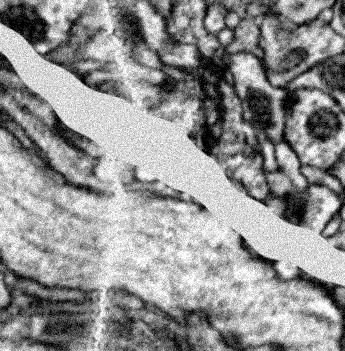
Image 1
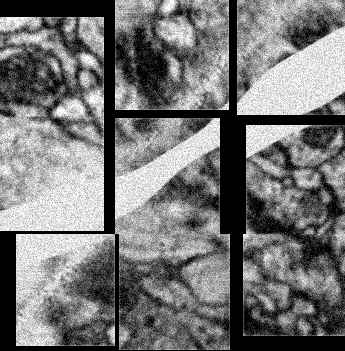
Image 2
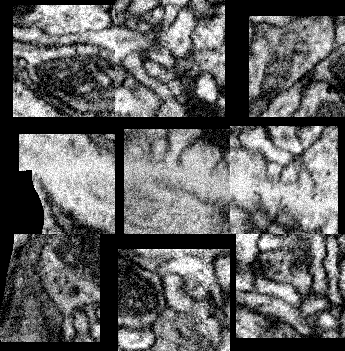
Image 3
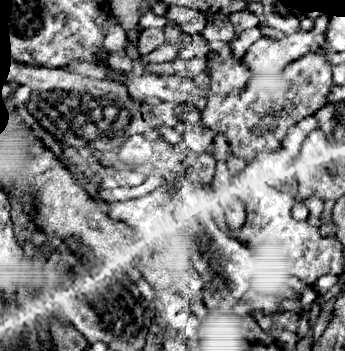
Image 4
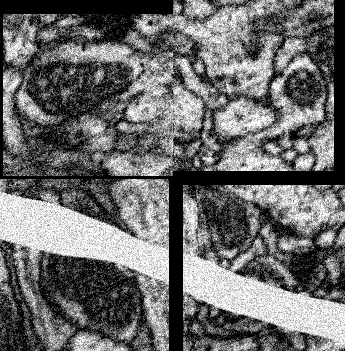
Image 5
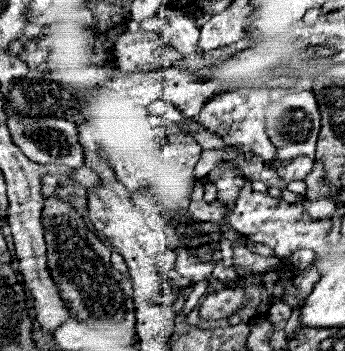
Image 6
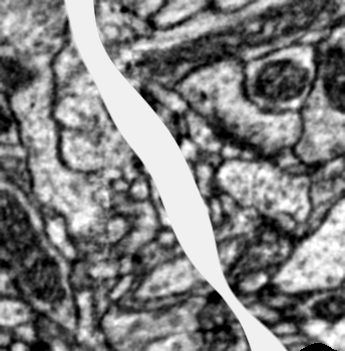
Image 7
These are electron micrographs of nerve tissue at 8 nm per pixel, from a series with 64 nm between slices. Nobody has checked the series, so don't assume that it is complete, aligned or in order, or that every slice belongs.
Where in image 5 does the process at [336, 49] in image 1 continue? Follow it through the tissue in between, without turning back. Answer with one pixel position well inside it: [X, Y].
[239, 59]

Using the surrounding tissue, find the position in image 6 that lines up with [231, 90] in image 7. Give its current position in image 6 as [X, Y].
[251, 128]

